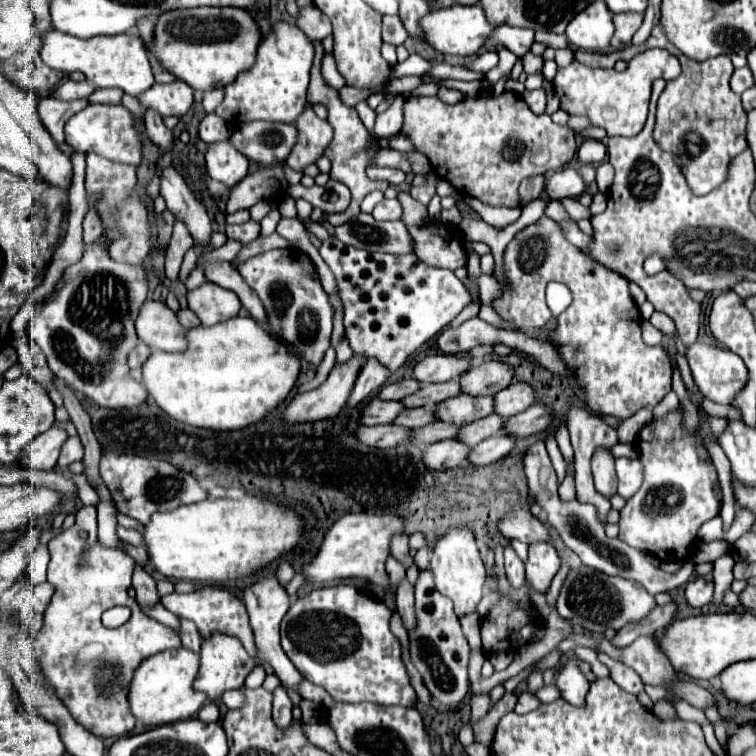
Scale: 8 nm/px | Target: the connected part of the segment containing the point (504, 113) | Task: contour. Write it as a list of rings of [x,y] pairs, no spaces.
[[[480,91],[476,101],[460,101],[446,105],[438,97],[408,97],[404,105],[402,133],[412,139],[416,149],[424,153],[442,179],[446,179],[458,193],[476,197],[486,205],[520,207],[522,199],[518,187],[522,179],[544,175],[546,171],[562,169],[576,155],[574,133],[568,127],[556,125],[550,115],[536,115],[528,109],[518,93],[504,91],[500,97],[492,97],[490,91]]]

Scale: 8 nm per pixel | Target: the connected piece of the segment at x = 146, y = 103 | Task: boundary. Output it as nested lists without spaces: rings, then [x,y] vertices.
[[[184,81],[156,83],[138,95],[138,101],[144,111],[154,109],[160,117],[182,117],[194,103],[192,93],[192,87],[188,87]]]

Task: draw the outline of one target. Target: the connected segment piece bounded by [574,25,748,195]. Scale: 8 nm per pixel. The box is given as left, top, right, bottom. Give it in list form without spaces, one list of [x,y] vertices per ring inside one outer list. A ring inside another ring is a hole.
[[[656,25],[652,29],[650,39],[644,45],[628,45],[622,51],[614,53],[590,53],[590,51],[576,51],[576,59],[588,67],[602,67],[610,69],[618,59],[630,61],[634,55],[652,49],[662,47],[668,49],[672,55],[680,59],[682,73],[680,77],[668,81],[666,89],[662,91],[658,99],[658,113],[656,113],[656,129],[654,139],[664,147],[664,151],[672,153],[676,161],[680,163],[688,185],[694,195],[706,195],[718,185],[722,185],[728,179],[730,163],[736,155],[740,155],[744,149],[748,149],[748,137],[746,137],[746,113],[742,109],[740,97],[732,93],[730,89],[730,77],[734,73],[732,61],[728,55],[720,55],[716,59],[708,61],[694,61],[686,57],[680,49],[676,49],[670,39],[666,37],[666,31],[662,25]]]

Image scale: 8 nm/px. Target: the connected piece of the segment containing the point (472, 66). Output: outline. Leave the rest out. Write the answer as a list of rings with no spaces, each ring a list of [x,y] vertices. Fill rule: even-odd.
[[[484,51],[480,53],[476,59],[468,59],[464,63],[466,69],[470,71],[480,71],[480,73],[488,73],[492,67],[498,65],[498,53],[496,51]]]

